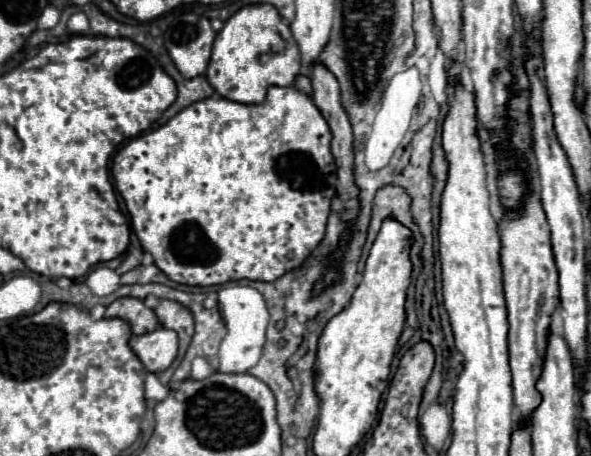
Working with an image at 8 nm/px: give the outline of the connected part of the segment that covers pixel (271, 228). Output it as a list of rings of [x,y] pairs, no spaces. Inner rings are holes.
[[[270,86],[268,96],[262,104],[238,104],[226,98],[206,98],[194,102],[192,106],[178,112],[170,122],[166,122],[158,130],[140,134],[132,138],[128,144],[124,144],[112,160],[112,176],[120,196],[126,202],[126,208],[132,218],[132,228],[142,248],[152,254],[154,264],[170,280],[188,286],[216,286],[234,280],[274,282],[276,278],[284,276],[288,270],[300,266],[300,262],[304,262],[304,258],[308,258],[308,254],[312,254],[312,250],[320,244],[320,238],[324,238],[330,206],[332,200],[336,198],[336,162],[330,152],[330,142],[332,142],[332,132],[328,130],[328,122],[324,122],[324,116],[320,114],[320,110],[316,110],[316,104],[312,102],[310,96],[306,96],[294,86],[288,88]]]

